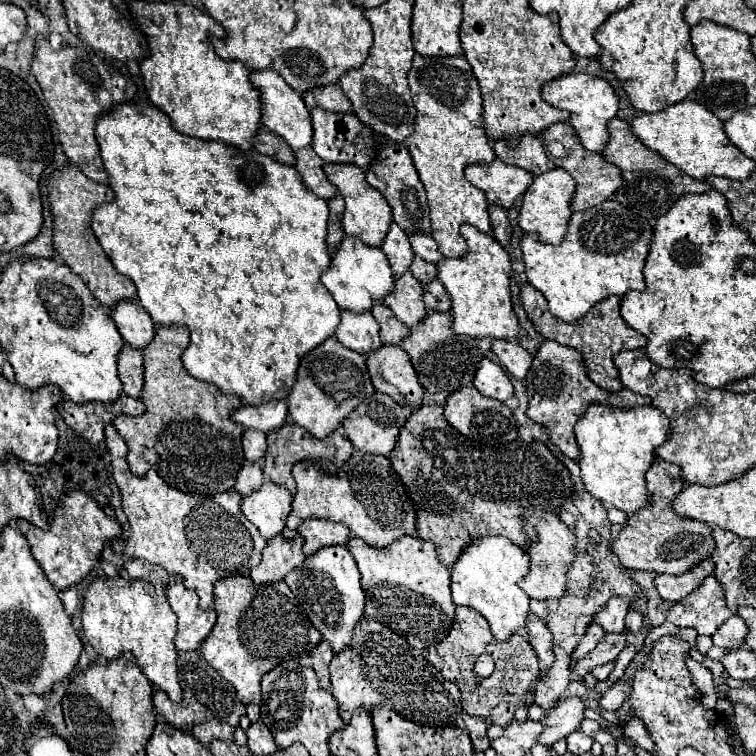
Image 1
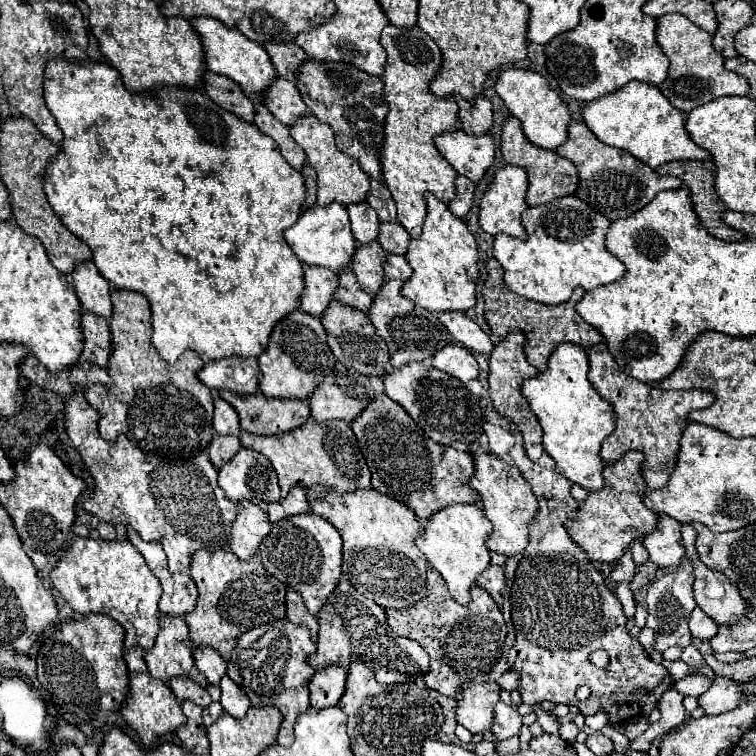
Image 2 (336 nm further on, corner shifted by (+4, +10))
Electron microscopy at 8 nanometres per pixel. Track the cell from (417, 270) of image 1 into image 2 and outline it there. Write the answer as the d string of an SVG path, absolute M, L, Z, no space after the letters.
M383 222L379 226L379 244L389 252L389 254L405 254L407 248L409 248L409 240L411 236L407 234L407 230L395 222Z

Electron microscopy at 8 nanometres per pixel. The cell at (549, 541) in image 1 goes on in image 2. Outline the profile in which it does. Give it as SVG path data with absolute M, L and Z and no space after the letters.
M473 454L475 456L475 476L469 480L469 486L481 494L483 512L493 524L493 536L489 538L487 548L503 556L523 554L529 544L529 524L539 514L539 502L531 492L531 486L521 476L519 468L507 460L493 454Z

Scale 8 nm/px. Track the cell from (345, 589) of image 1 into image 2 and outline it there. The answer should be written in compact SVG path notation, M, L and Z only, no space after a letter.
M299 514L271 526L271 532L259 546L259 556L275 578L303 596L303 602L311 614L319 614L321 606L341 580L343 540L339 532L323 518L315 514Z

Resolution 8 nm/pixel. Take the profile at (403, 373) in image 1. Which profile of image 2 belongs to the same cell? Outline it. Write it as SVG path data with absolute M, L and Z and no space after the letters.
M333 300L329 304L329 308L325 310L321 322L323 322L325 332L327 332L327 342L333 350L333 354L339 358L339 362L343 362L347 368L355 368L361 374L385 376L387 374L387 364L389 364L389 348L375 334L375 328L367 318L369 316L365 312Z

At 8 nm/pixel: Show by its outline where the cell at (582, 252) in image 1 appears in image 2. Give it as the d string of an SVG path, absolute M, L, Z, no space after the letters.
M565 196L537 208L527 208L523 212L527 240L497 234L493 256L505 270L503 278L509 290L533 302L563 304L577 286L593 290L601 284L611 284L625 274L625 264L605 248L609 224L611 222L589 204L575 196Z

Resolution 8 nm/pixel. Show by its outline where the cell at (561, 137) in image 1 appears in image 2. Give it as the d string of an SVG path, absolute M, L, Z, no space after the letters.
M509 116L509 120L503 126L501 132L501 152L507 160L507 164L521 166L527 170L529 176L529 190L527 190L527 204L529 206L541 206L553 200L559 200L563 196L569 196L577 190L579 176L577 176L577 166L569 162L567 158L555 154L555 150L543 150L535 144L529 144L521 130L521 122L515 116Z

